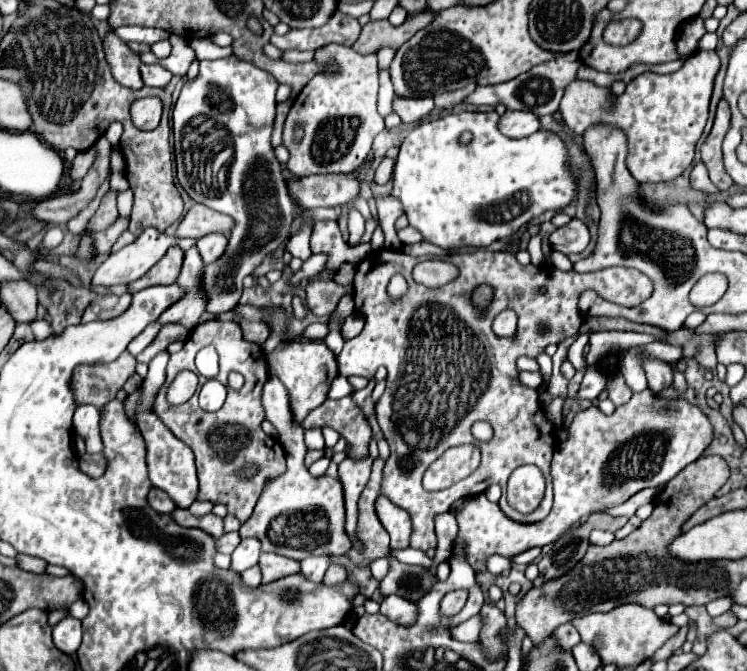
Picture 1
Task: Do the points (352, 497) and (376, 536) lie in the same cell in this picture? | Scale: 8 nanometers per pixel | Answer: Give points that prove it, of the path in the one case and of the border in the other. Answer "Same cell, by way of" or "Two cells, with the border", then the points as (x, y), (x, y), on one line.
Two cells, with the border (351, 547), (357, 549), (361, 547), (361, 543), (357, 541), (355, 533), (358, 519), (357, 505), (360, 494), (367, 486), (368, 480), (371, 477)

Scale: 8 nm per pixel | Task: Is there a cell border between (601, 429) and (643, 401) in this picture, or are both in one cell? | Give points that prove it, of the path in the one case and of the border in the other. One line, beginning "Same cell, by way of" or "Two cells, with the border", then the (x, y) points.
Same cell, by way of (624, 417)

